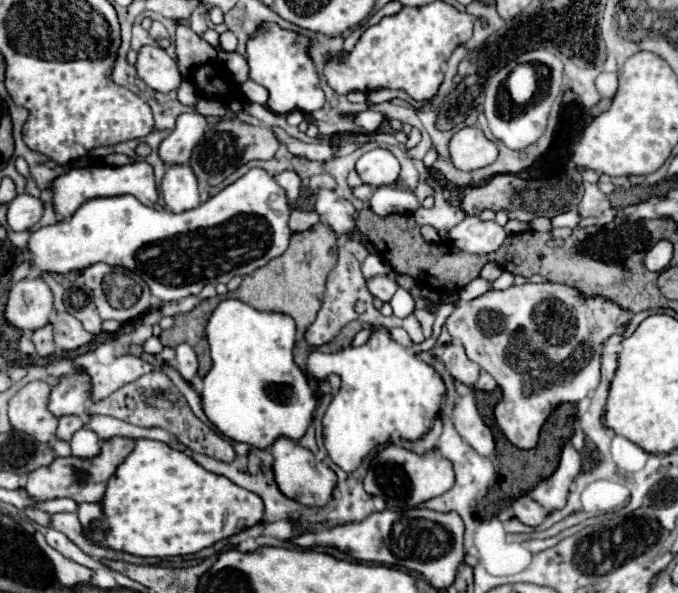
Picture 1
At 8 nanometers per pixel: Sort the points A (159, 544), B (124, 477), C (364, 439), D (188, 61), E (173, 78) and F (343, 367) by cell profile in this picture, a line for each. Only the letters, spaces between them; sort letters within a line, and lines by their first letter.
A B
C F
D
E

